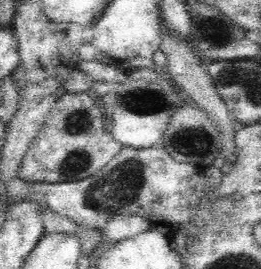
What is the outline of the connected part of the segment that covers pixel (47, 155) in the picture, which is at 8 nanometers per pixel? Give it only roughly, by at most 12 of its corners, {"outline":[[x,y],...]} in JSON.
{"outline":[[92,93],[49,109],[18,177],[98,173],[122,148]]}

